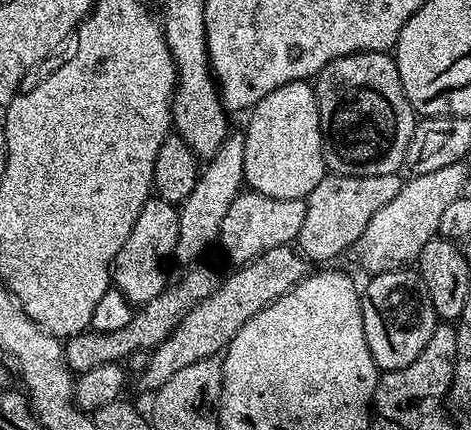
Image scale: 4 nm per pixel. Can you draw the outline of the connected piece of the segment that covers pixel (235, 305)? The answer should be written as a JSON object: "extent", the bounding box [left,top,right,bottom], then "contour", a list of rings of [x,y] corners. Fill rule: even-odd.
{"extent":[141,245,311,392],"contour":[[[288,245],[271,248],[271,252],[263,252],[263,256],[255,261],[246,262],[234,270],[237,271],[226,282],[224,279],[211,292],[211,296],[195,304],[195,308],[191,308],[187,316],[179,320],[175,332],[171,332],[171,336],[167,336],[167,340],[163,340],[163,344],[156,346],[148,355],[149,363],[141,374],[141,382],[149,392],[156,392],[182,368],[188,368],[198,360],[218,357],[237,335],[239,328],[243,328],[243,324],[251,320],[251,316],[267,308],[267,304],[279,300],[279,296],[304,280],[305,275],[310,273],[311,266],[304,254]]]}

